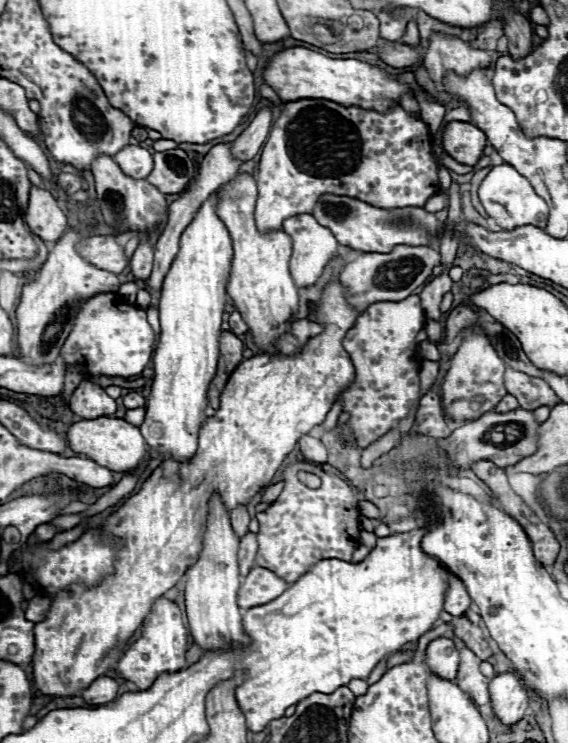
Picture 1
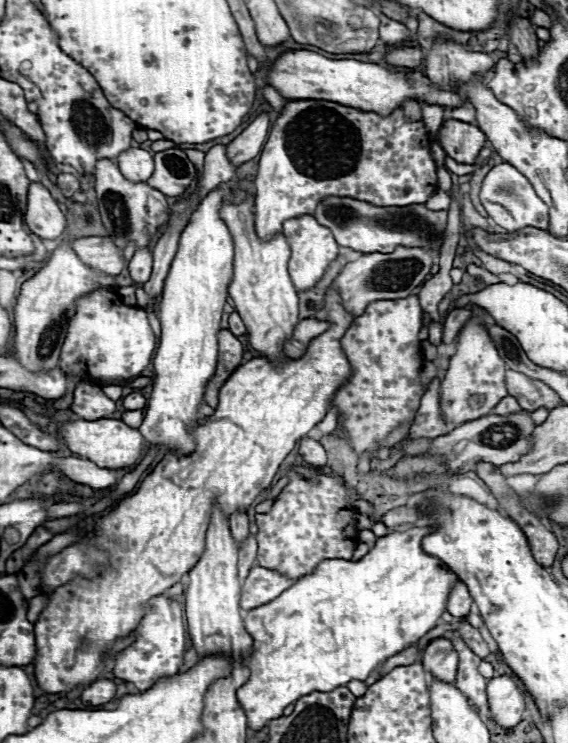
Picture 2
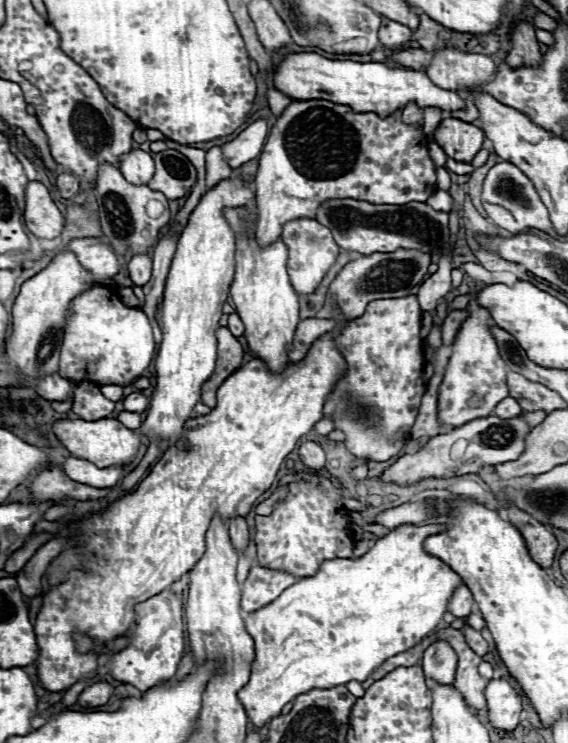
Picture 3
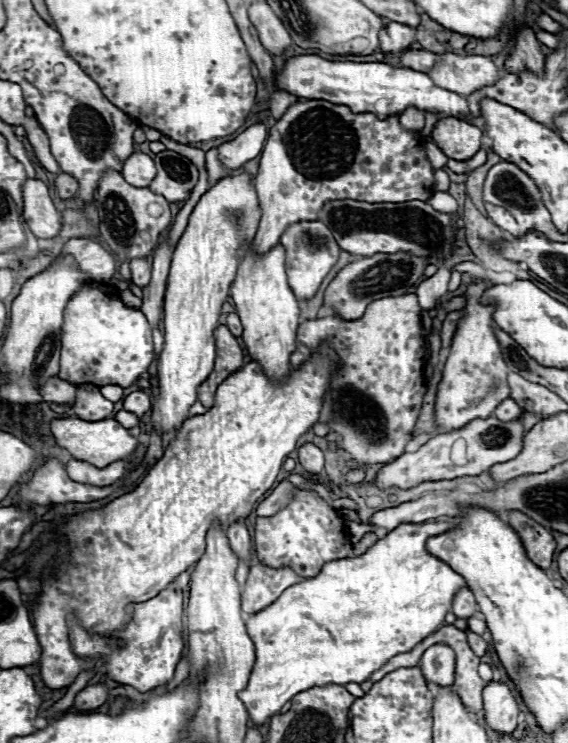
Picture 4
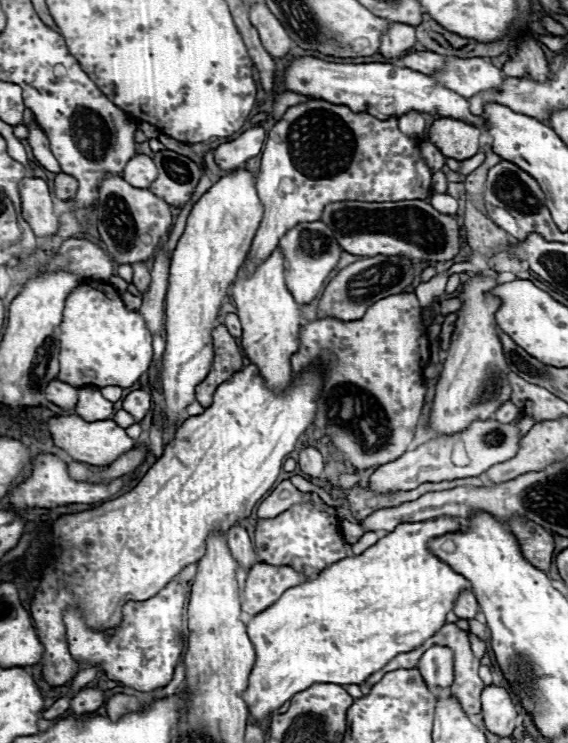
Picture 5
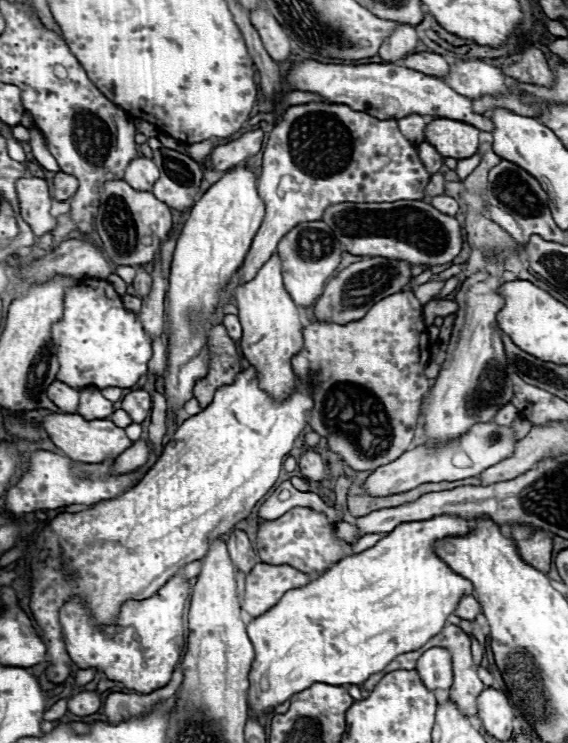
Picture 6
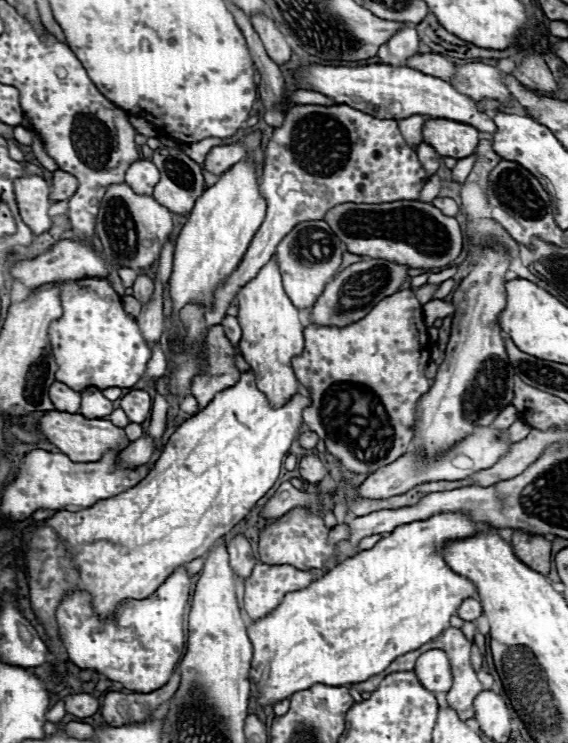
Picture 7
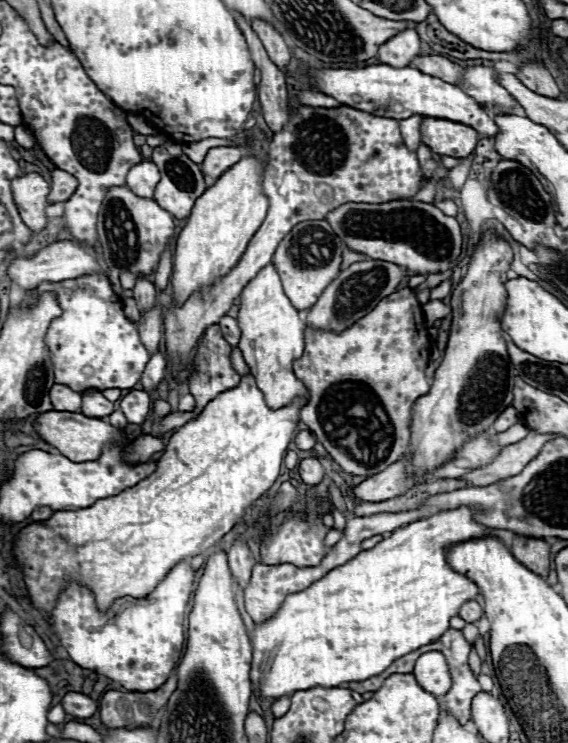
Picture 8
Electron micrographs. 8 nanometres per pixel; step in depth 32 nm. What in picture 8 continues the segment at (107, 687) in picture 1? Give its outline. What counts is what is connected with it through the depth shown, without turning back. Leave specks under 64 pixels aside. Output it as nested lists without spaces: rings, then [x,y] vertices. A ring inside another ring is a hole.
[[[74,692],[64,696],[62,706],[64,706],[64,712],[74,716],[74,718],[90,718],[98,710],[96,700],[92,700],[86,694],[74,694]]]

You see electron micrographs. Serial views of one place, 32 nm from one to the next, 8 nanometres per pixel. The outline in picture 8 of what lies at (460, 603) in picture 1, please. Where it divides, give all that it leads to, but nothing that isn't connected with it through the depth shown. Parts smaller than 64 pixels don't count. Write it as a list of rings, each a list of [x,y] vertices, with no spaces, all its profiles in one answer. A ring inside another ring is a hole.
[[[468,600],[466,604],[462,604],[462,608],[460,608],[460,612],[458,612],[458,616],[460,616],[462,620],[466,620],[466,622],[476,622],[482,614],[484,614],[484,612],[482,612],[482,606],[480,606],[480,602],[476,602],[476,600]]]

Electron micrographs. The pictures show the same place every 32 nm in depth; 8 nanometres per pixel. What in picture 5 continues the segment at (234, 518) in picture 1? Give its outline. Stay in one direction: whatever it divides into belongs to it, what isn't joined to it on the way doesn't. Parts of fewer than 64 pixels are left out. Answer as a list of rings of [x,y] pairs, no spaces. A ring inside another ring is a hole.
[[[236,524],[236,526],[232,526],[232,528],[226,532],[226,536],[228,536],[230,552],[232,552],[232,556],[236,558],[236,562],[238,562],[240,566],[244,566],[246,570],[252,568],[252,566],[258,562],[258,558],[256,558],[254,550],[252,550],[252,542],[250,542],[250,538],[248,538],[248,532],[246,532],[242,526]]]

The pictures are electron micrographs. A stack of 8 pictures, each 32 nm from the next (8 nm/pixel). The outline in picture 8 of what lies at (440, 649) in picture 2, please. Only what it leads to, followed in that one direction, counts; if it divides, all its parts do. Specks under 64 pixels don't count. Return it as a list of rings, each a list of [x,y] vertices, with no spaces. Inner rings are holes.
[[[426,652],[422,654],[418,660],[416,660],[416,666],[414,666],[414,672],[412,672],[418,680],[418,684],[434,694],[434,696],[440,696],[440,694],[446,694],[452,686],[452,680],[450,680],[450,670],[448,670],[448,662],[444,658],[442,652]]]

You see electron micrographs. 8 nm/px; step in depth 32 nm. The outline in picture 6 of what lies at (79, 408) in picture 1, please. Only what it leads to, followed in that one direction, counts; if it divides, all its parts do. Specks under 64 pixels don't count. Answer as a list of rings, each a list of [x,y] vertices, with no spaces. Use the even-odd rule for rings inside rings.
[[[86,386],[80,390],[80,404],[76,410],[86,420],[104,420],[114,412],[112,402],[106,400],[96,386]]]

